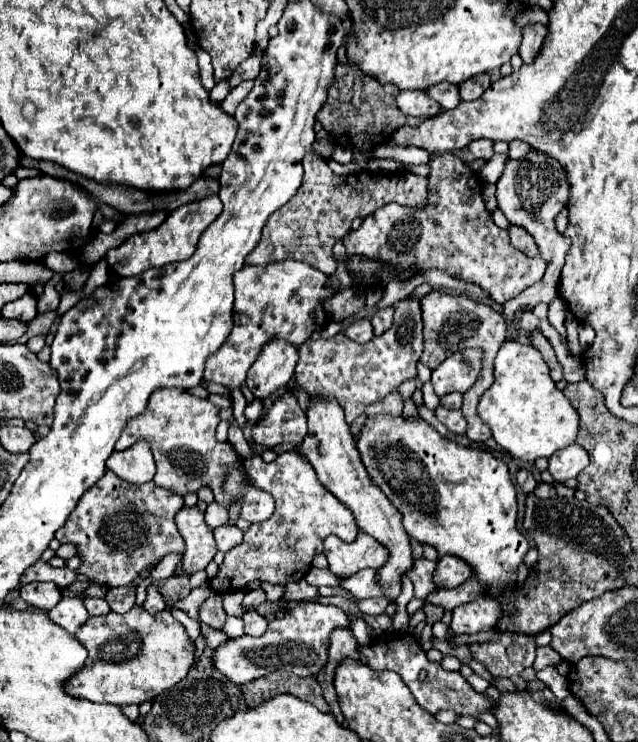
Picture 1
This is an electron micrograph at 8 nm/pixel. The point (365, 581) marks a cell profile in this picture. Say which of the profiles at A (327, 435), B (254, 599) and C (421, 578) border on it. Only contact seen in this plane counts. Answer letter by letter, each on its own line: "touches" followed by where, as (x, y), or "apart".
A: touches (379, 584)
B: apart
C: apart

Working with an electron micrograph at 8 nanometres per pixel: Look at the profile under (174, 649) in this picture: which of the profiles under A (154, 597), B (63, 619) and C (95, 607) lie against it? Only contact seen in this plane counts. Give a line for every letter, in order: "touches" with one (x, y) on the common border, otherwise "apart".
A: touches (151, 612)
B: touches (81, 625)
C: touches (100, 615)

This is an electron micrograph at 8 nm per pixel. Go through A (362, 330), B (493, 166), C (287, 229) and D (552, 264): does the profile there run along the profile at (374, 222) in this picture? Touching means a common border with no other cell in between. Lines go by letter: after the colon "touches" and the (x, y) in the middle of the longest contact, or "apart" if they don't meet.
A: apart
B: touches (479, 178)
C: touches (404, 205)
D: touches (534, 283)

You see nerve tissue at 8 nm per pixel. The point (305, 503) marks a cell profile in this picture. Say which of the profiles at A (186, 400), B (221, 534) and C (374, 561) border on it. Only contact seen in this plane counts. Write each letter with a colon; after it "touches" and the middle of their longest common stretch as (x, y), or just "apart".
A: touches (260, 490)
B: touches (236, 545)
C: touches (339, 539)

